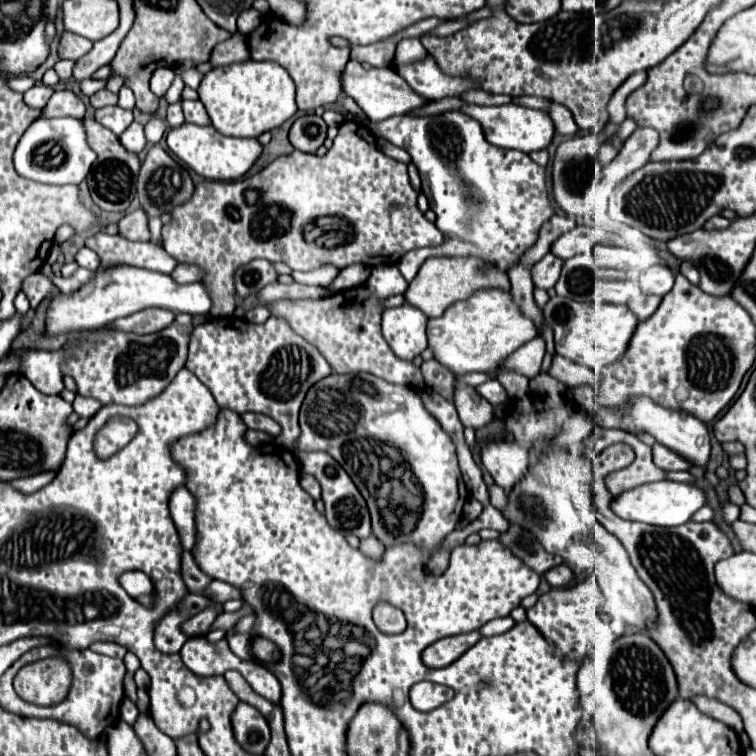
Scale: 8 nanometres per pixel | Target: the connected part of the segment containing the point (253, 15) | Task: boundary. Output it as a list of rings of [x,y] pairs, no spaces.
[[[250,8],[250,10],[242,12],[242,14],[238,16],[238,22],[236,22],[238,32],[242,32],[242,34],[252,32],[252,30],[260,24],[260,20],[262,20],[262,14],[260,14],[258,10],[254,10],[254,8]]]

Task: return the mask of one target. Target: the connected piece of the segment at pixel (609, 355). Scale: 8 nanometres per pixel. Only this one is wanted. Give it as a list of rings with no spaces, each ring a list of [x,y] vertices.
[[[552,296],[544,306],[544,320],[554,332],[554,344],[556,354],[588,366],[592,370],[598,370],[614,360],[618,360],[634,334],[634,328],[638,324],[636,316],[620,304],[586,304],[586,302],[574,302],[570,298]]]

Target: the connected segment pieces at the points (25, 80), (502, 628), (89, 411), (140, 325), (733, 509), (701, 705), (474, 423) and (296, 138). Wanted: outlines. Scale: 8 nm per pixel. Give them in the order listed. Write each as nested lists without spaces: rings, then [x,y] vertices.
[[[14,76],[14,78],[8,80],[8,84],[10,84],[10,88],[16,90],[16,92],[26,92],[28,88],[34,86],[34,80],[28,78],[28,76]]]
[[[506,616],[506,618],[496,618],[496,620],[490,620],[488,624],[484,624],[484,626],[480,628],[480,632],[482,632],[482,636],[494,636],[494,634],[508,632],[514,624],[516,624],[516,622],[514,622],[510,616]]]
[[[76,394],[76,400],[72,402],[72,406],[74,406],[74,412],[76,412],[78,416],[90,418],[90,416],[94,416],[94,414],[98,412],[98,408],[100,408],[102,404],[98,404],[94,398],[84,398],[84,396]]]
[[[140,310],[136,314],[130,314],[126,318],[108,324],[108,328],[114,326],[118,330],[128,330],[136,334],[152,334],[172,324],[172,320],[174,320],[174,312],[170,310]]]
[[[724,502],[724,504],[722,504],[722,516],[724,516],[724,520],[726,520],[728,524],[732,524],[734,520],[738,520],[740,508],[738,508],[736,504],[732,504],[732,502]]]
[[[702,696],[692,698],[690,702],[692,702],[692,704],[694,704],[702,714],[706,714],[706,716],[712,716],[712,718],[720,720],[720,722],[724,722],[726,726],[730,726],[730,728],[734,728],[734,730],[742,730],[742,720],[738,718],[738,712],[736,712],[736,710],[732,710],[730,706],[720,704],[718,700],[702,698]]]
[[[464,386],[464,388],[454,390],[452,402],[454,402],[464,426],[480,428],[494,418],[492,404],[488,400],[484,400],[472,386]]]
[[[316,114],[300,116],[292,124],[288,140],[296,150],[314,154],[326,140],[326,122]]]

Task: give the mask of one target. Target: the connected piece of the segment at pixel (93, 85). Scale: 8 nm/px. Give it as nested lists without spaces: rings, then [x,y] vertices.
[[[86,80],[86,82],[80,82],[80,90],[82,90],[82,94],[86,94],[86,96],[96,94],[96,92],[102,90],[102,88],[106,88],[106,80]]]

